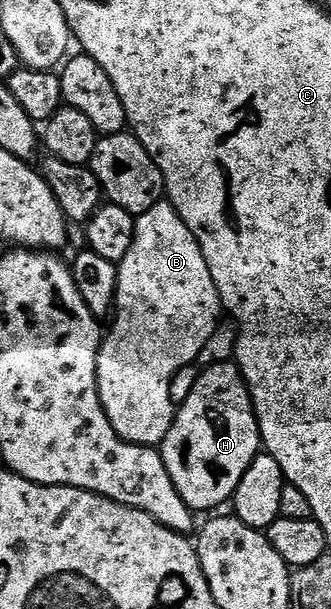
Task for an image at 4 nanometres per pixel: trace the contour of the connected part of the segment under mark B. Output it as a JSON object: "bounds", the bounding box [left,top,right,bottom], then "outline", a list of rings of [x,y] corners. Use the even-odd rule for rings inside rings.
{"bounds":[98,202,222,446],"outline":[[[161,202],[150,207],[146,213],[136,217],[136,229],[134,230],[134,246],[130,246],[130,254],[118,265],[116,273],[116,299],[114,301],[114,315],[111,317],[112,329],[107,329],[100,345],[100,357],[98,358],[98,390],[100,391],[100,401],[114,426],[116,433],[126,442],[131,444],[147,444],[149,446],[159,446],[164,443],[166,434],[170,426],[176,421],[177,401],[172,401],[172,383],[176,380],[176,375],[183,368],[188,368],[204,352],[204,347],[212,340],[212,335],[216,332],[216,327],[220,324],[222,317],[222,305],[220,295],[214,286],[214,278],[210,278],[210,266],[206,266],[206,258],[186,222],[174,210],[174,206],[167,202]]]}

